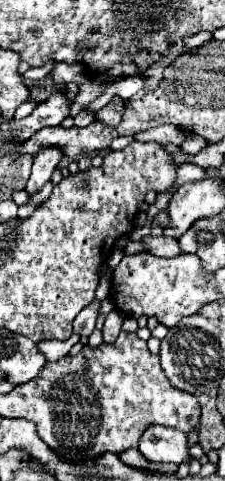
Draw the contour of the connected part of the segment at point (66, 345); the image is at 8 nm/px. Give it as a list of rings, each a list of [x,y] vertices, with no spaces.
[[[72,334],[68,340],[60,342],[60,340],[48,340],[48,342],[38,342],[36,346],[40,348],[40,354],[44,354],[44,358],[48,362],[56,362],[62,356],[66,356],[70,352],[70,348],[78,342],[78,334]]]

